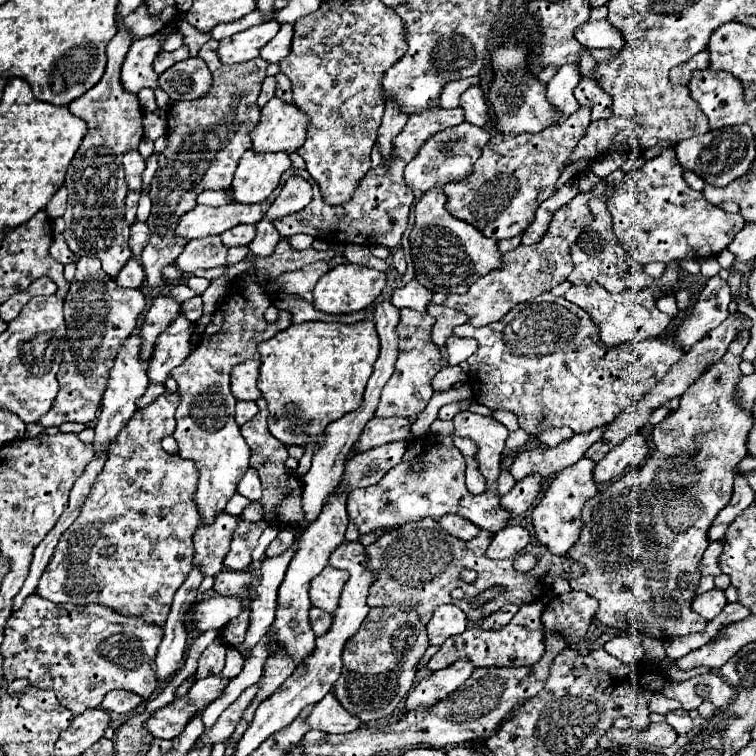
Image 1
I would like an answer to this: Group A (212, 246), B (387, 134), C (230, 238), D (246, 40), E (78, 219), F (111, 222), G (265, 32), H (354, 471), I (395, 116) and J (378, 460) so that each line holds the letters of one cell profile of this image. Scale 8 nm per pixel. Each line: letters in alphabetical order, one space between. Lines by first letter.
A
B I
C
D G
E F
H J

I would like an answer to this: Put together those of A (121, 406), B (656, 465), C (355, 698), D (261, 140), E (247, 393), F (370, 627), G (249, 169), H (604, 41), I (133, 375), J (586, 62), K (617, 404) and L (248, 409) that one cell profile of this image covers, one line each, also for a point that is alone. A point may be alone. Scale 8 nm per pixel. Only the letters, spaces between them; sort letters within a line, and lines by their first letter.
A I
B
C F
D
E
G
H
J
K
L

